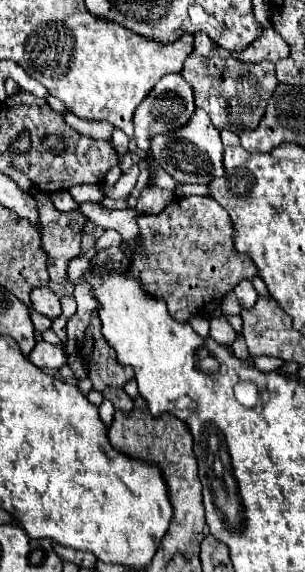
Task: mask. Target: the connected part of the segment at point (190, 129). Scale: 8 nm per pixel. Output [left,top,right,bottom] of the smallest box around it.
[150,109,224,185]

